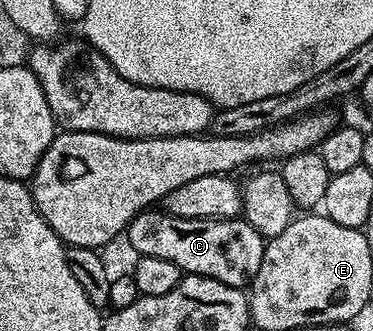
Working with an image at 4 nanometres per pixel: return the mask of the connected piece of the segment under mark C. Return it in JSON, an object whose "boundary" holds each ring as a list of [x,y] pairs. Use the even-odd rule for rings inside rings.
{"boundary":[[[146,211],[139,213],[137,218],[129,224],[127,238],[134,254],[155,259],[167,259],[167,263],[175,263],[182,274],[194,273],[200,277],[210,277],[224,285],[236,289],[248,286],[251,278],[257,274],[259,263],[265,254],[266,238],[262,237],[255,227],[251,227],[244,219],[187,219],[186,217],[172,217],[167,212]]]}

